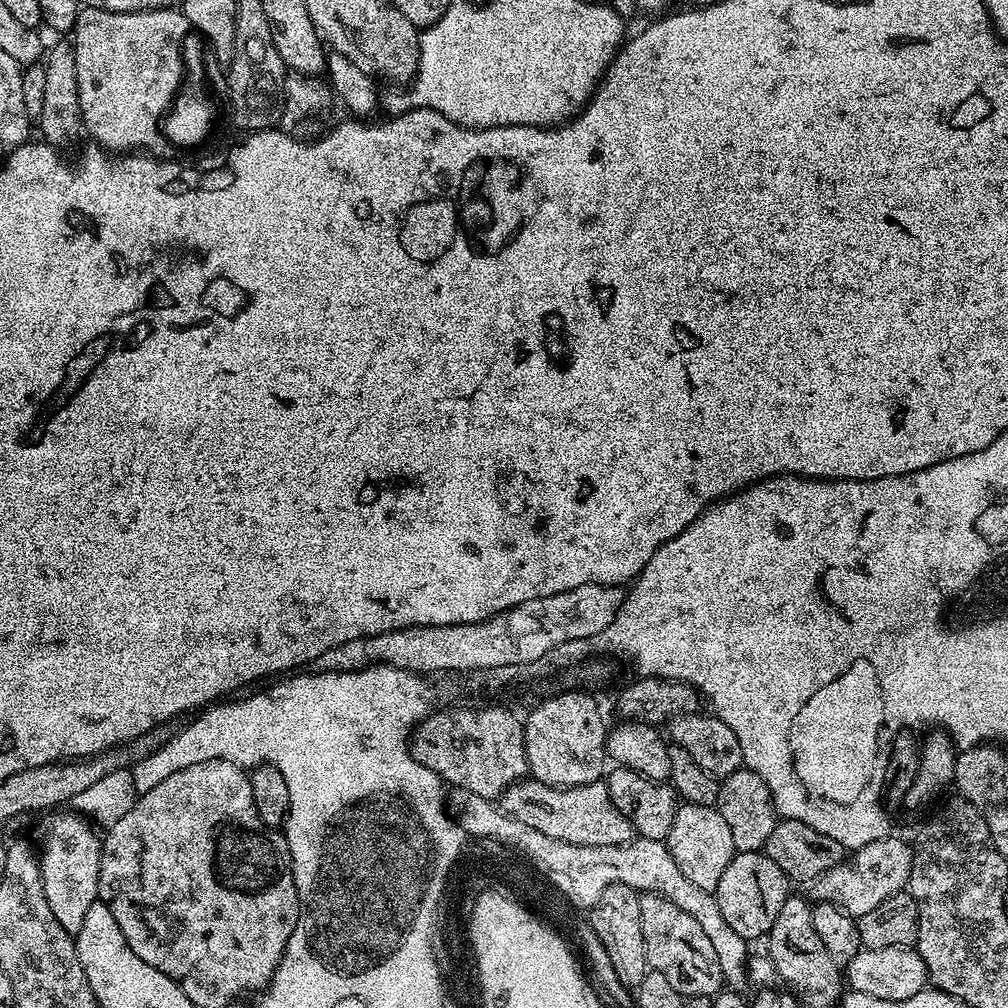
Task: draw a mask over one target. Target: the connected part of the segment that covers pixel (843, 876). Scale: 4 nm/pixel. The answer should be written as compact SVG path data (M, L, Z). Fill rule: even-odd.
M896 834L857 848L851 854L845 855L844 861L838 866L830 866L826 874L811 881L811 899L838 906L857 918L870 914L874 906L882 906L886 898L907 889L912 869L912 849L913 845L909 841L907 844L906 841L899 840Z

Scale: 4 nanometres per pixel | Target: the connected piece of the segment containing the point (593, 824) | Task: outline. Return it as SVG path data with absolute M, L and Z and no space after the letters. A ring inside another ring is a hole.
M525 778L504 791L502 807L518 818L518 822L526 822L526 826L534 826L534 830L542 830L542 834L558 842L570 842L578 846L618 846L634 836L632 824L620 813L618 806L614 806L603 779L586 786L555 788Z

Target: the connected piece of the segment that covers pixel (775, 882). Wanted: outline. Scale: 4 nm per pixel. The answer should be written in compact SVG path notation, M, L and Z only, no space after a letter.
M763 851L737 852L733 856L730 866L722 873L715 890L718 910L722 910L722 918L726 918L728 925L735 933L742 934L742 938L749 942L767 937L768 931L774 926L774 918L778 918L778 910L782 910L782 902L790 895L790 881L788 875Z

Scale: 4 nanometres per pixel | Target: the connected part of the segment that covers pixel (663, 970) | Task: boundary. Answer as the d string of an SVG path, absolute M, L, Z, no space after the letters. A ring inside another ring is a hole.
M641 895L642 906L642 942L646 942L646 958L651 971L662 974L674 990L687 996L713 997L721 991L724 975L718 966L718 954L706 938L706 930L686 914L678 910L674 902L661 896Z

